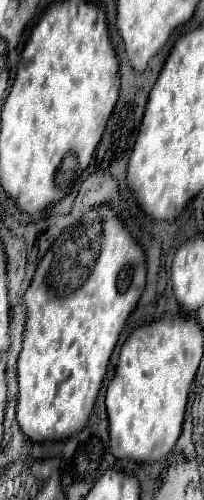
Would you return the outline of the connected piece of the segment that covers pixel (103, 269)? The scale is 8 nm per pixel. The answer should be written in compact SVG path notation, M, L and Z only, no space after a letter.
M111 213L111 217L103 221L103 253L99 253L99 261L95 261L95 269L91 269L91 277L87 277L87 285L83 285L83 289L75 289L71 297L51 297L51 293L43 289L43 277L35 273L23 297L27 305L27 325L25 325L23 349L17 361L17 379L19 379L17 421L25 437L29 437L31 441L59 441L59 439L69 439L71 435L79 433L79 429L87 427L111 353L143 289L145 289L143 249L131 237L127 227L115 213Z

